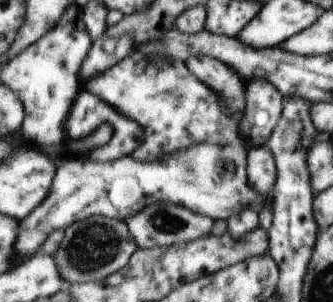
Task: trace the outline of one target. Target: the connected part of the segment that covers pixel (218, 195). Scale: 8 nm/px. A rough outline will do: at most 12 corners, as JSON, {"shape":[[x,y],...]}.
{"shape":[[199,143],[153,162],[67,155],[19,220],[29,259],[56,230],[124,221],[155,201],[214,221],[272,194],[246,145]]}

